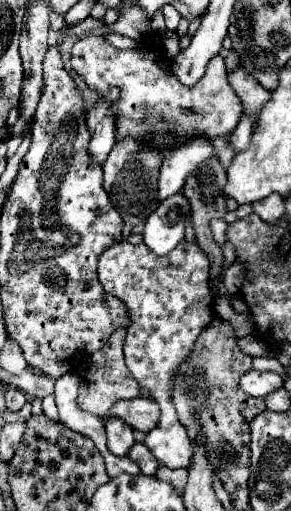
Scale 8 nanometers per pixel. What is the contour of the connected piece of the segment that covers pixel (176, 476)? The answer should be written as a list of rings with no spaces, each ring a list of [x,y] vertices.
[[[160,465],[156,477],[158,477],[160,481],[166,481],[166,483],[174,485],[174,487],[180,489],[180,493],[182,493],[182,491],[184,491],[184,485],[186,485],[186,481],[188,481],[188,471],[186,471],[186,469],[168,469],[168,467]]]

